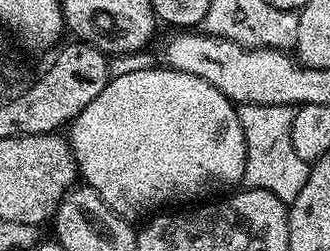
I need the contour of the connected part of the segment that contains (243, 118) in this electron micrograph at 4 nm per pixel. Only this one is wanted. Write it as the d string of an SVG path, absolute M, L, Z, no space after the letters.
M278 104L238 105L238 118L245 139L245 175L247 188L267 190L287 205L293 202L310 174L309 162L297 155L292 147L291 125L295 108Z

